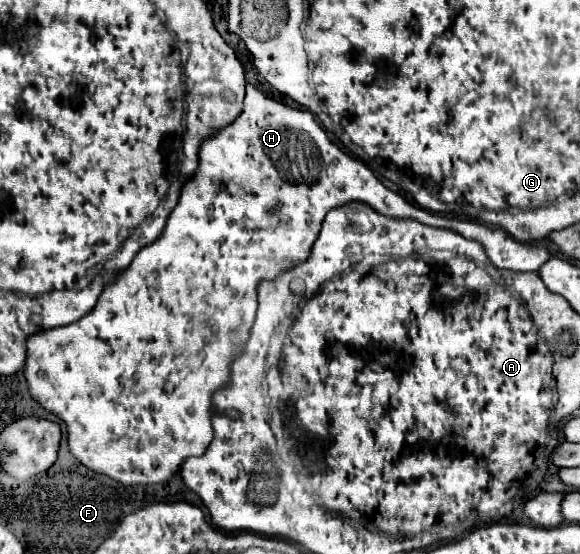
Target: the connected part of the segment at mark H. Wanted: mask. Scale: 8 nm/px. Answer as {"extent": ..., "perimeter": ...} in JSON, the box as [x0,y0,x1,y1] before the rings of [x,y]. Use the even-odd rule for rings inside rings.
{"extent":[23,84,549,486],"perimeter":[[[247,84],[247,96],[245,96],[245,106],[243,112],[225,128],[221,128],[219,132],[211,134],[211,138],[205,138],[203,144],[199,146],[199,166],[195,170],[195,174],[183,184],[181,188],[181,196],[177,206],[173,208],[173,212],[167,218],[165,230],[163,234],[141,248],[141,252],[137,252],[137,256],[131,262],[131,270],[125,268],[121,272],[117,272],[115,282],[107,284],[95,304],[95,308],[89,312],[89,316],[83,316],[81,320],[55,328],[55,330],[45,330],[45,332],[55,332],[55,334],[31,334],[27,338],[27,360],[25,360],[25,368],[23,368],[23,376],[25,382],[29,386],[29,394],[31,398],[43,406],[49,414],[55,414],[67,428],[67,444],[71,454],[89,470],[97,472],[97,474],[105,474],[125,486],[137,486],[137,484],[159,484],[165,482],[169,478],[173,478],[181,464],[191,458],[191,456],[201,456],[209,442],[213,440],[213,426],[211,426],[211,416],[213,416],[213,408],[211,408],[211,398],[215,394],[215,390],[219,390],[223,384],[229,384],[230,381],[230,365],[232,363],[231,344],[239,343],[244,339],[244,345],[249,337],[249,330],[255,320],[255,312],[257,312],[257,286],[263,280],[275,280],[279,278],[281,272],[295,268],[297,264],[303,264],[303,260],[309,258],[311,248],[319,236],[321,230],[321,222],[327,216],[329,210],[339,208],[343,204],[349,202],[363,202],[369,208],[375,208],[375,212],[387,216],[387,218],[401,218],[401,220],[417,220],[421,224],[427,226],[435,226],[435,228],[445,228],[445,230],[453,230],[459,232],[463,238],[475,240],[479,244],[483,244],[491,264],[495,268],[505,268],[505,270],[513,270],[513,272],[537,272],[547,260],[549,260],[549,250],[541,244],[525,244],[525,242],[517,242],[513,236],[509,236],[505,230],[499,228],[487,228],[485,224],[479,224],[475,220],[459,220],[459,218],[447,218],[447,216],[439,216],[433,212],[427,212],[419,206],[409,204],[403,196],[391,192],[389,188],[385,188],[377,176],[357,158],[351,158],[349,154],[345,154],[343,150],[339,150],[339,146],[335,146],[333,142],[329,142],[325,130],[313,120],[313,114],[309,110],[299,110],[299,108],[291,108],[285,106],[273,98],[267,98],[261,90],[257,90],[255,86]],[[209,338],[217,338],[217,344],[207,346]]]}

